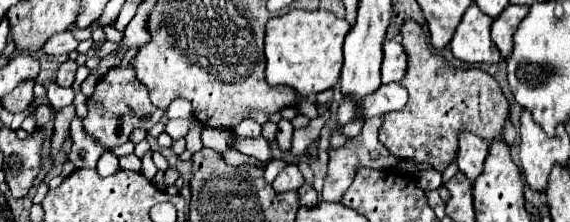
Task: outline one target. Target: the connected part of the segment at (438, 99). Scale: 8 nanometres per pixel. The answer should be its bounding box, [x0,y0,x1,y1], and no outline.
[379,19,509,171]

